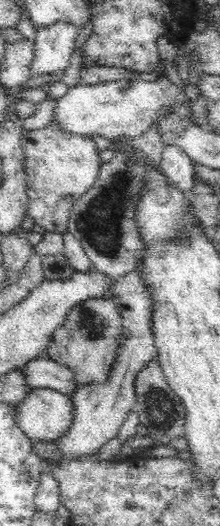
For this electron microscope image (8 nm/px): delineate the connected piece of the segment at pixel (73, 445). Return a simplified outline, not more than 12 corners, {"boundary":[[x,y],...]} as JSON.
{"boundary":[[142,263],[114,283],[123,325],[106,383],[72,393],[62,460],[95,455],[134,407],[157,357]]}

